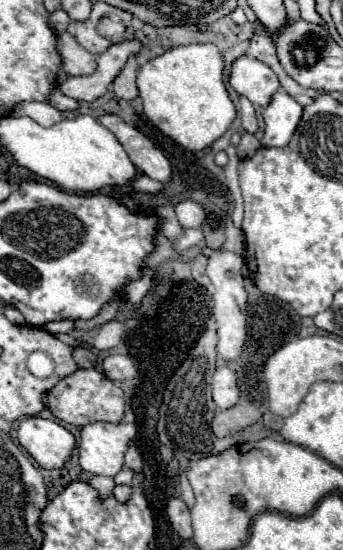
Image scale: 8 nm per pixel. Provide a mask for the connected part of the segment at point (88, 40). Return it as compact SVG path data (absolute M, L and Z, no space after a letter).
M88 18L84 22L74 22L74 32L72 34L76 36L78 44L84 46L92 54L102 54L112 46L112 42L108 38L102 38L98 34L94 18Z

